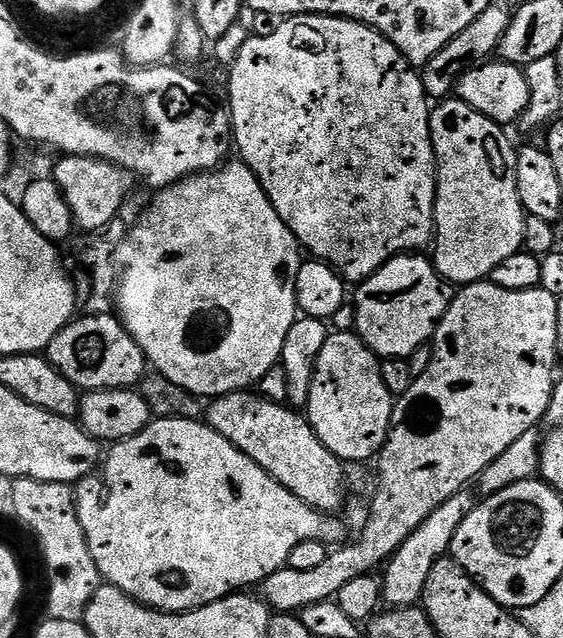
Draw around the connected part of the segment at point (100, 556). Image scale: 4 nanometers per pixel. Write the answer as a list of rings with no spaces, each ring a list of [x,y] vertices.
[[[158,417],[149,421],[146,428],[138,435],[128,437],[125,441],[117,441],[109,449],[112,450],[109,453],[107,450],[102,468],[91,477],[85,477],[75,486],[76,514],[82,523],[82,531],[90,547],[90,555],[98,567],[101,578],[150,609],[159,609],[161,613],[189,613],[192,609],[206,607],[218,599],[231,597],[234,593],[252,587],[248,585],[259,586],[267,577],[274,575],[274,571],[287,566],[290,551],[294,551],[298,543],[321,541],[329,547],[345,544],[344,525],[339,521],[339,516],[320,513],[314,507],[302,503],[298,495],[282,487],[282,483],[274,480],[262,467],[258,467],[254,459],[238,451],[234,443],[230,443],[230,439],[218,435],[218,431],[211,429],[203,420],[190,417]]]

